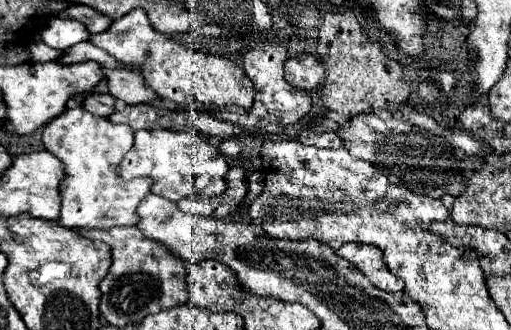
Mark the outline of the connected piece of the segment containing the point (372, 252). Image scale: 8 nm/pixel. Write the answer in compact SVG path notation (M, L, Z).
M345 243L341 249L337 249L339 257L345 257L349 263L353 263L375 287L389 291L389 293L401 293L403 281L387 269L387 265L381 259L381 249L373 245L361 245L361 243Z

